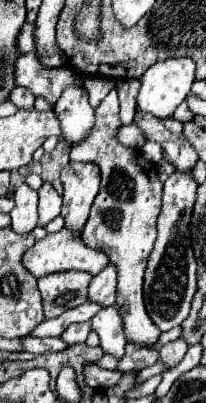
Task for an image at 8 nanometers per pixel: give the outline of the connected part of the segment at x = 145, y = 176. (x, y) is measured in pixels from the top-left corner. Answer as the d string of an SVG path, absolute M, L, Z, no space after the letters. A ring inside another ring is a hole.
M113 89L95 109L95 131L87 141L75 145L70 160L95 163L101 171L99 195L93 201L89 221L83 229L83 243L91 249L103 251L117 267L117 301L119 315L123 317L123 329L129 343L155 347L161 331L153 325L143 303L143 273L147 257L155 243L155 221L161 211L163 183L157 177L157 165L147 163L137 149L129 149L117 141L119 121L118 93Z

